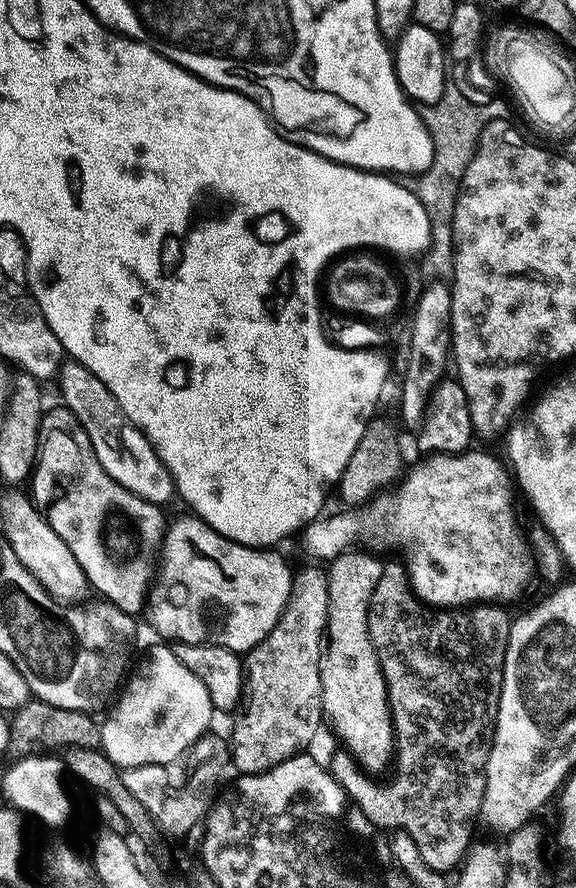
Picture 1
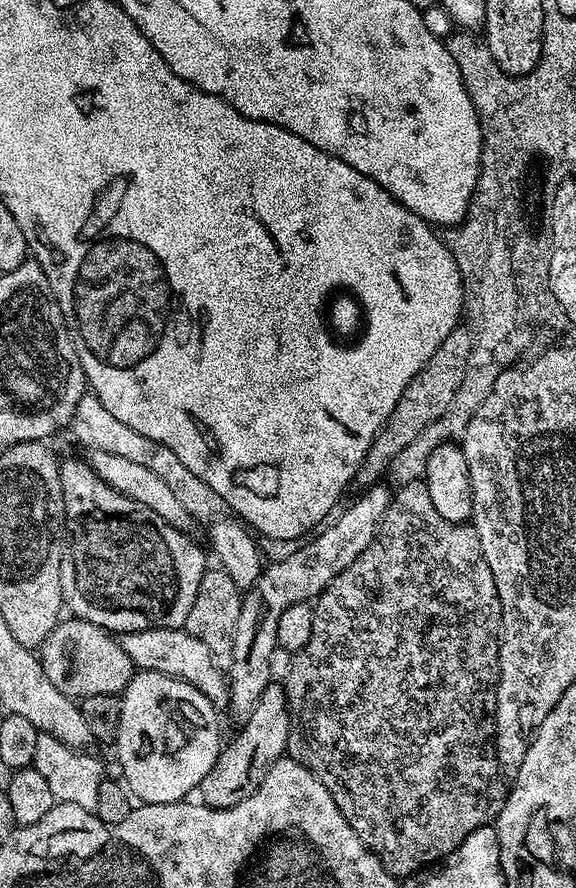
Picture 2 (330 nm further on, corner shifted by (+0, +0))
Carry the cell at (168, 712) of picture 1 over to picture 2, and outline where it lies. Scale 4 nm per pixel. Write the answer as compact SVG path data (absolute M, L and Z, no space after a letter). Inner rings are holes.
M143 670L137 671L135 675L133 675L132 681L126 685L120 696L120 721L118 722L118 734L116 735L114 745L116 756L120 759L120 772L124 775L122 780L126 785L127 791L131 793L140 804L173 804L179 800L191 797L191 792L193 795L193 793L199 789L202 778L206 778L206 774L210 774L214 762L220 757L222 740L220 741L220 720L216 716L219 716L218 709L210 702L210 698L206 698L206 694L202 694L194 686L190 686L186 682L182 682L178 678L167 676L166 674L146 672Z

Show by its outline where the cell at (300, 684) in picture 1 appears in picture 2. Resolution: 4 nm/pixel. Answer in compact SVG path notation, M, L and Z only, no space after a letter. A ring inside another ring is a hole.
M271 682L266 686L249 720L241 723L238 730L240 733L221 747L220 757L214 762L210 774L206 774L200 783L199 799L210 808L229 808L254 794L268 773L268 767L287 753L290 714L283 683Z

